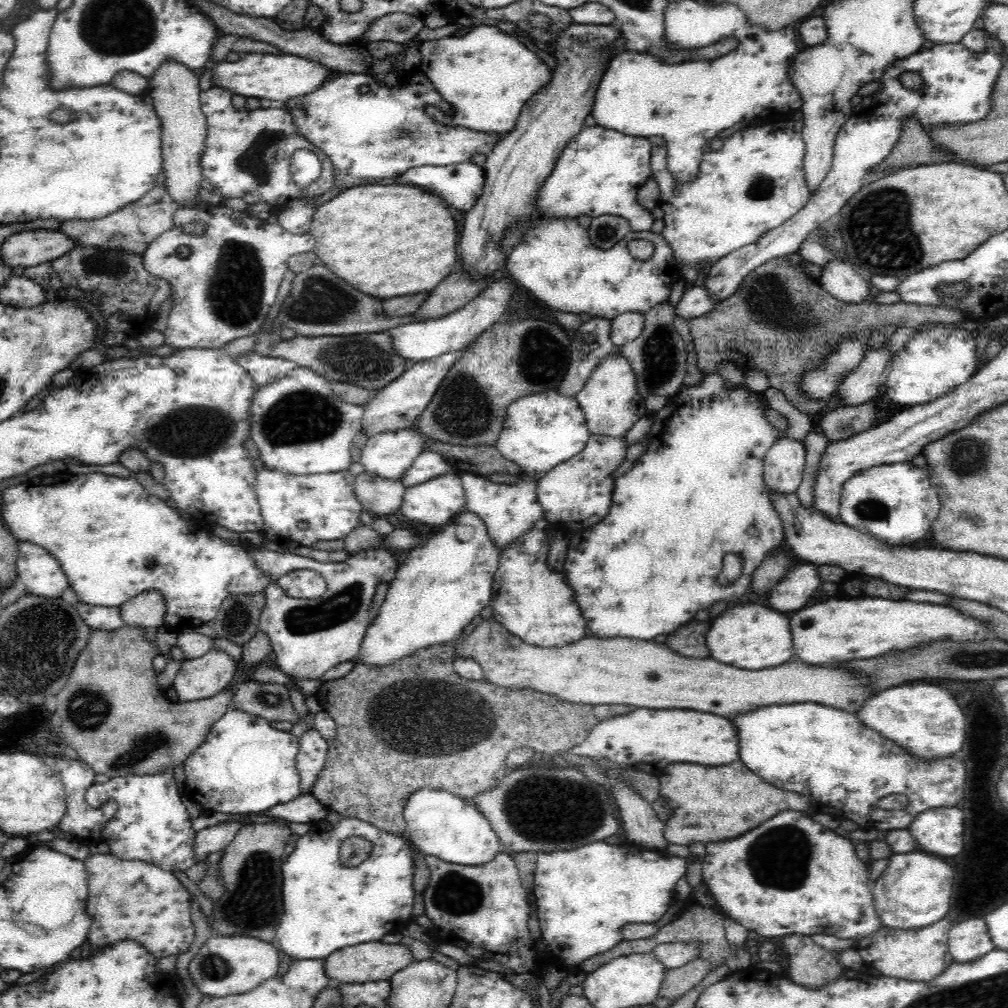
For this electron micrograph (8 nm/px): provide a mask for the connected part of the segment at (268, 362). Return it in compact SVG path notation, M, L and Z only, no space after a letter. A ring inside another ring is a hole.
M256 352L248 354L248 356L242 356L234 362L248 372L248 376L252 378L252 382L258 388L264 388L264 386L272 384L274 380L280 380L282 376L288 376L288 372L294 372L296 368L300 368L294 362L288 362L288 360L282 360L282 358L262 356L262 354L256 354Z

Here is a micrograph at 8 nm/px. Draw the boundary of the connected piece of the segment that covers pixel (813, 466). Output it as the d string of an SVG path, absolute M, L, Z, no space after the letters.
M816 430L808 432L804 438L804 448L806 448L806 470L804 470L804 480L796 492L798 500L802 502L804 508L814 508L814 500L812 500L812 490L814 490L814 482L816 482L816 472L818 472L818 464L822 460L822 454L828 446L828 438L826 434L818 434Z

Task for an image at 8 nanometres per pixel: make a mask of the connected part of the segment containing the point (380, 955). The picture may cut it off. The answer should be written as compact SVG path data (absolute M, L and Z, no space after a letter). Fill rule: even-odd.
M382 940L378 942L368 942L368 944L358 944L352 948L342 948L338 952L332 952L324 960L324 974L336 984L366 984L366 982L378 982L378 980L390 980L400 968L406 968L414 962L414 954L410 948L402 944L384 944Z

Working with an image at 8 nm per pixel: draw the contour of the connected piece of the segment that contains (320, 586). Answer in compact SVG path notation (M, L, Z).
M308 570L284 574L282 578L276 580L276 584L294 600L314 600L328 590L328 584L322 578L322 574Z

